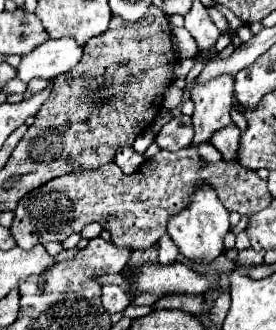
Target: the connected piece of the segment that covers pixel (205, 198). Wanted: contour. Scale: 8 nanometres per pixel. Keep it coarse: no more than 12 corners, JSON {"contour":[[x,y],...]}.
{"contour":[[198,182],[168,220],[186,258],[210,262],[224,252],[228,210],[214,186]]}

